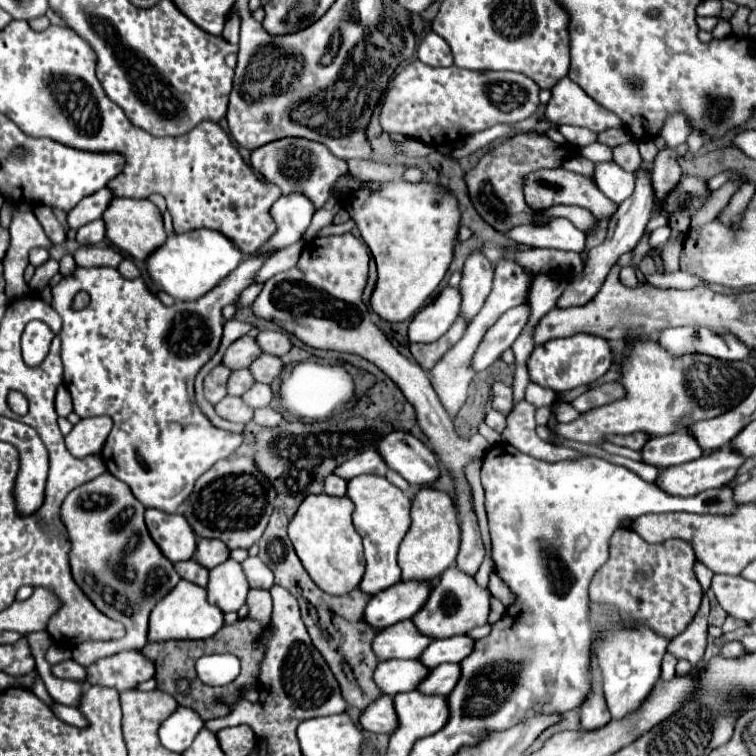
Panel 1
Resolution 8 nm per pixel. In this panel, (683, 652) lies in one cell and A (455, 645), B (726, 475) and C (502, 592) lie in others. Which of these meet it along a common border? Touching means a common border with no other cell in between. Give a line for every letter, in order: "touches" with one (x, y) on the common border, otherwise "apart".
A: apart
B: apart
C: apart

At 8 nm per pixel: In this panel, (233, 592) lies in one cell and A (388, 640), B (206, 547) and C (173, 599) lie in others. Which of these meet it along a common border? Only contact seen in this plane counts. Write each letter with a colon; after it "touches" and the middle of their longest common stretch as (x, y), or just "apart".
A: apart
B: touches (219, 563)
C: touches (211, 603)

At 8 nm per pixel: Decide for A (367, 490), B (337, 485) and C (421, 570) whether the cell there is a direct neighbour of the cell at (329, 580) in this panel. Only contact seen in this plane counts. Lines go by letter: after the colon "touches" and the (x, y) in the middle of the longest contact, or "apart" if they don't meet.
A: touches (359, 536)
B: touches (333, 495)
C: apart

